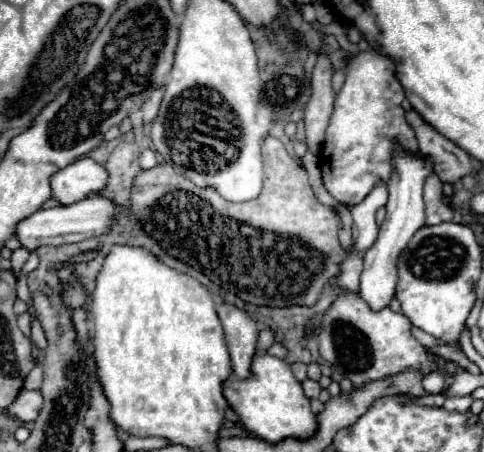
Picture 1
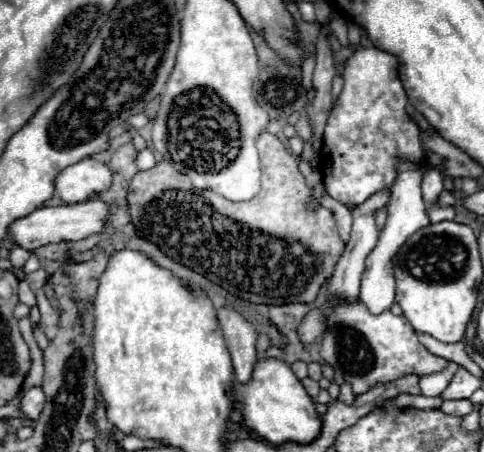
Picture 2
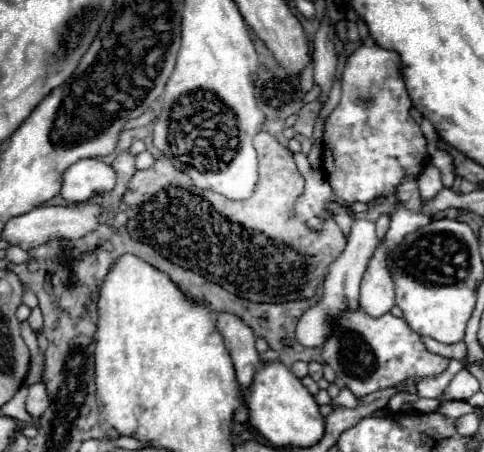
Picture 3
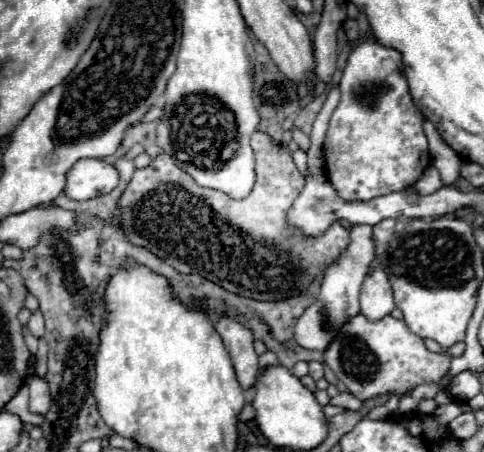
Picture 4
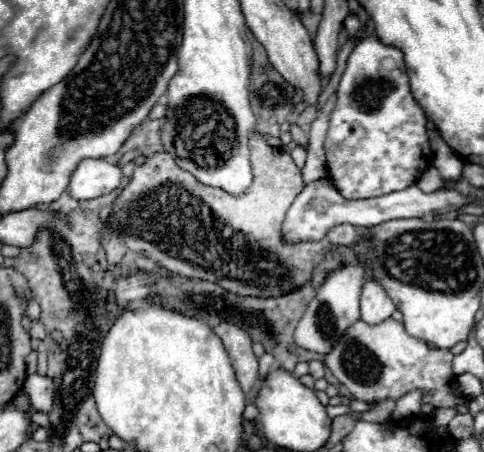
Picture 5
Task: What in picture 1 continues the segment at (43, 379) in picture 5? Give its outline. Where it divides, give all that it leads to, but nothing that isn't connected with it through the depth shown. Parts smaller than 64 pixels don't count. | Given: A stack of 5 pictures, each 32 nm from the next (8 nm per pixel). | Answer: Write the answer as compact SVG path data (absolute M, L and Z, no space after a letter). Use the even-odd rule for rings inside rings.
M22 390L16 400L8 406L6 414L14 420L20 420L24 424L28 422L34 422L40 408L42 408L42 394L38 390Z

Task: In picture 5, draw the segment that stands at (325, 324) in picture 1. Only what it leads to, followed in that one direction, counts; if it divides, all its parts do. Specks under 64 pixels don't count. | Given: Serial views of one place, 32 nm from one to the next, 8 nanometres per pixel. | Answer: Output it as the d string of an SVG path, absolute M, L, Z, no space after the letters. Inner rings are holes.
M362 318L348 328L324 358L324 364L332 370L332 374L348 388L348 392L366 402L380 402L386 398L400 398L416 388L424 388L426 394L422 402L434 404L434 408L454 406L458 412L468 412L468 400L454 392L452 382L452 352L450 350L432 350L426 342L410 336L402 322L394 318L384 320L384 324L364 324Z

